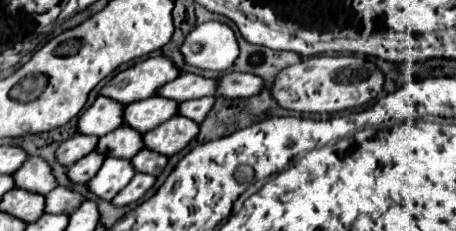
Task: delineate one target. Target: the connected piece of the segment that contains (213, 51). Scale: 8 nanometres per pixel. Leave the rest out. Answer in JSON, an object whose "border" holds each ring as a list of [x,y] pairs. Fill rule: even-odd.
{"border":[[[222,22],[198,24],[186,36],[180,50],[188,64],[216,72],[230,70],[240,54],[234,30]]]}

